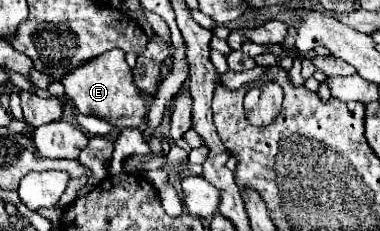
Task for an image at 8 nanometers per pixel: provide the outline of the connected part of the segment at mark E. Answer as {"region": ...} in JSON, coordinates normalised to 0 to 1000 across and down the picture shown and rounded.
{"region":[[[289,216],[279,234],[263,234],[263,251],[242,251],[237,268],[205,286],[184,320],[163,338],[163,364],[174,381],[174,407],[195,442],[195,459],[232,502],[253,502],[295,537],[305,571],[326,554],[368,554],[379,502],[384,502],[384,459],[379,459],[379,416],[368,407],[363,372],[353,364],[347,303],[326,260],[321,216]]]}

